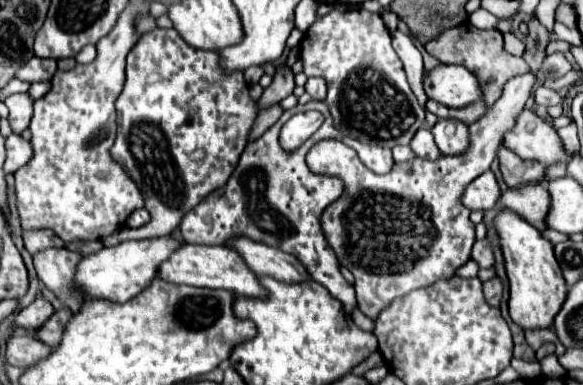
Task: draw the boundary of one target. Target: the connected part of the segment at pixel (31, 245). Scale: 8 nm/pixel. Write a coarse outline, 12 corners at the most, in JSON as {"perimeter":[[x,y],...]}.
{"perimeter":[[51,229],[23,231],[25,249],[33,255],[65,243]]}

